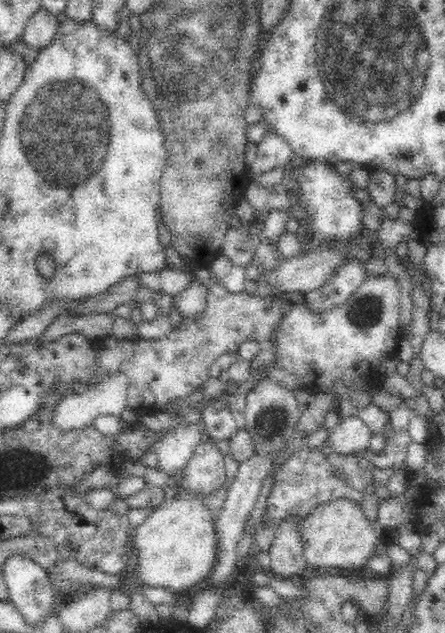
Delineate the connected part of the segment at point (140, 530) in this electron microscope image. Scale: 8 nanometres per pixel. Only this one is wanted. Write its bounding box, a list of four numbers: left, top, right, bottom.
[131,492,217,594]

